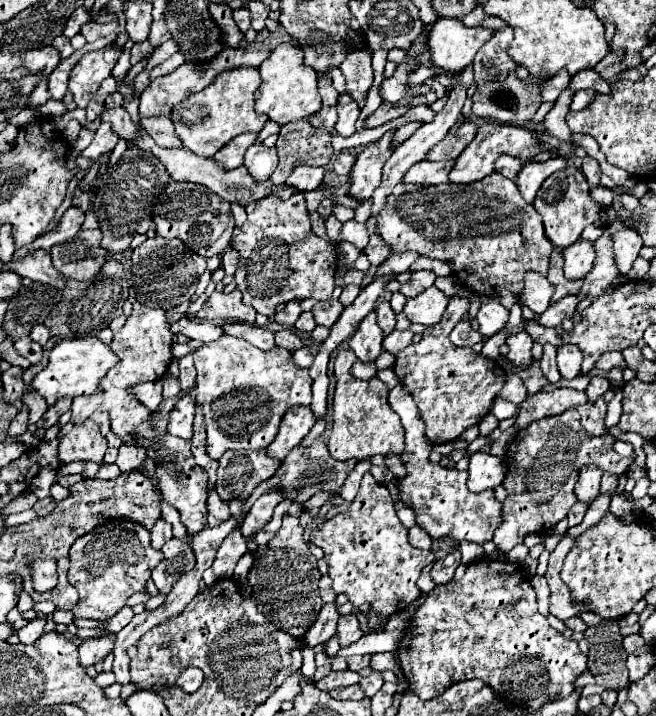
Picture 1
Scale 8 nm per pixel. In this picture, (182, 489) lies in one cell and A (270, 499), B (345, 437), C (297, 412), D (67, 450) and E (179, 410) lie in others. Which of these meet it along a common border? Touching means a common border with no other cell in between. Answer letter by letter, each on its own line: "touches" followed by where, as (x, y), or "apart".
A: apart
B: apart
C: apart
D: apart
E: touches (177, 436)

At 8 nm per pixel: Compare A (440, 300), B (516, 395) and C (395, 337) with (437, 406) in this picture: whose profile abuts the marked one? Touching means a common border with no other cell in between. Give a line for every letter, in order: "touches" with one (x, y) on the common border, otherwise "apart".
A: touches (441, 316)
B: touches (503, 384)
C: touches (404, 349)

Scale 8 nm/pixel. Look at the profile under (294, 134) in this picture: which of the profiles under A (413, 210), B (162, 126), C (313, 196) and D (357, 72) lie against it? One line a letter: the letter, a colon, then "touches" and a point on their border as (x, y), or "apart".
A: apart
B: apart
C: apart
D: apart

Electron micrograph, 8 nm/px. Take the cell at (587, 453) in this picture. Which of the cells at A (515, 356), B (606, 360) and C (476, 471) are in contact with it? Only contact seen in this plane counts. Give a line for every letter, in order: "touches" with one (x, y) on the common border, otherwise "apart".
A: apart
B: apart
C: touches (506, 470)

